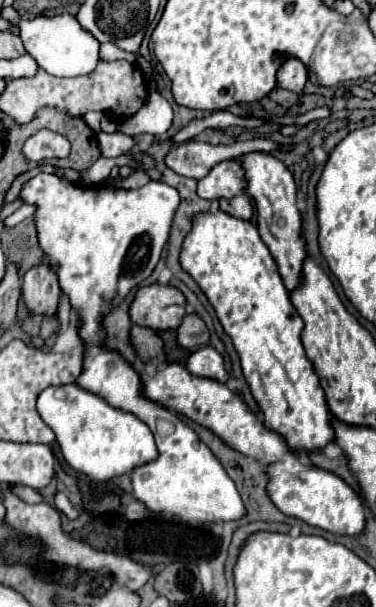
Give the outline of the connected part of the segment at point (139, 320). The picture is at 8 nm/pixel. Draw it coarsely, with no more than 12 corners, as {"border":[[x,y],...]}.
{"border":[[145,285],[129,305],[133,325],[179,327],[187,301],[171,285]]}

